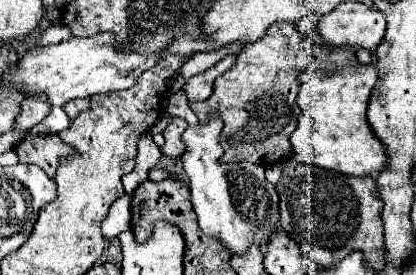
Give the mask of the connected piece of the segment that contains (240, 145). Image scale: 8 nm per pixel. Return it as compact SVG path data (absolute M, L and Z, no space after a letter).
M273 23L267 33L253 41L247 43L245 49L237 55L235 65L225 71L221 77L215 79L215 91L205 103L191 103L191 109L197 113L199 119L203 119L207 113L217 113L223 119L223 131L221 131L221 145L225 149L223 159L225 163L231 161L249 161L257 165L273 165L277 161L285 161L287 157L293 155L293 147L289 143L291 131L297 127L297 95L299 95L299 83L297 75L305 69L313 67L327 67L327 71L333 71L335 67L341 65L353 65L357 63L355 51L349 47L327 47L327 45L315 45L307 35L299 35L297 27L291 23Z

